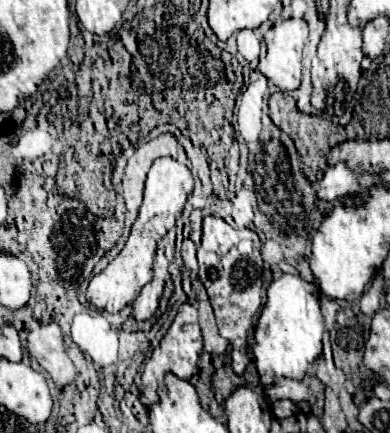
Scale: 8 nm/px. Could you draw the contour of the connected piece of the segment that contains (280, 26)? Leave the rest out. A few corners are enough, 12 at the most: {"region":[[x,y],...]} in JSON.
{"region":[[276,22],[258,70],[282,92],[302,78],[308,24]]}

